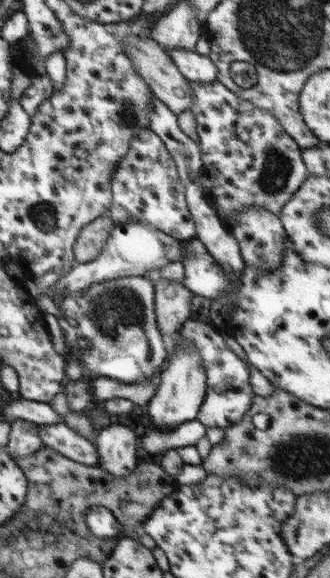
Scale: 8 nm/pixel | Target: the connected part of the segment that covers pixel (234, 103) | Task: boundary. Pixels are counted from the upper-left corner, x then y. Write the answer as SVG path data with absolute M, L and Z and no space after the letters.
M217 79L214 82L190 80L192 87L192 113L196 120L196 129L200 137L201 158L203 166L198 177L202 184L203 195L211 202L217 215L234 218L242 214L248 206L262 207L280 217L280 210L302 187L308 177L308 171L302 159L302 149L298 143L284 131L276 116L240 98Z

